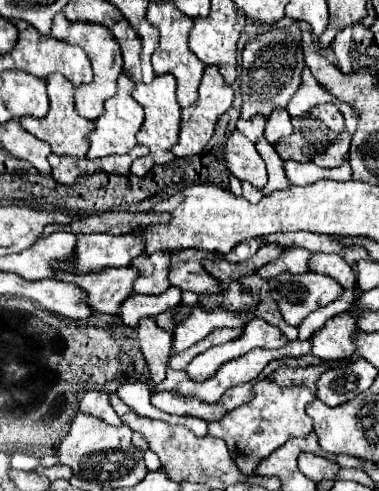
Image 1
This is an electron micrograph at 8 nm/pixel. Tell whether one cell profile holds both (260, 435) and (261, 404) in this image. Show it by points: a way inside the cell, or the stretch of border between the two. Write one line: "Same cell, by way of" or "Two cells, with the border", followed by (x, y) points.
Same cell, by way of (268, 434), (271, 408)

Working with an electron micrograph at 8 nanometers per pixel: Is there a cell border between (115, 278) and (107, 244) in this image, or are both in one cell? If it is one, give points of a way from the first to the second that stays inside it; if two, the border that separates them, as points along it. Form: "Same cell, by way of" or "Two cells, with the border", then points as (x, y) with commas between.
Two cells, with the border (58, 271), (78, 272), (79, 274), (84, 274), (90, 273), (90, 271), (101, 271), (102, 269), (131, 266)

